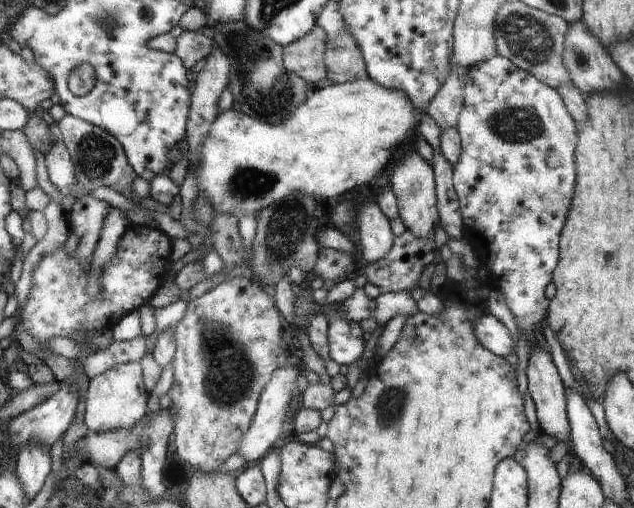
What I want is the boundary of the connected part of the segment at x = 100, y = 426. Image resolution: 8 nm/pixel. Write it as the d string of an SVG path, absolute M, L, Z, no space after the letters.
M140 361L114 366L87 381L84 422L88 430L94 433L131 428L148 413L148 396Z

